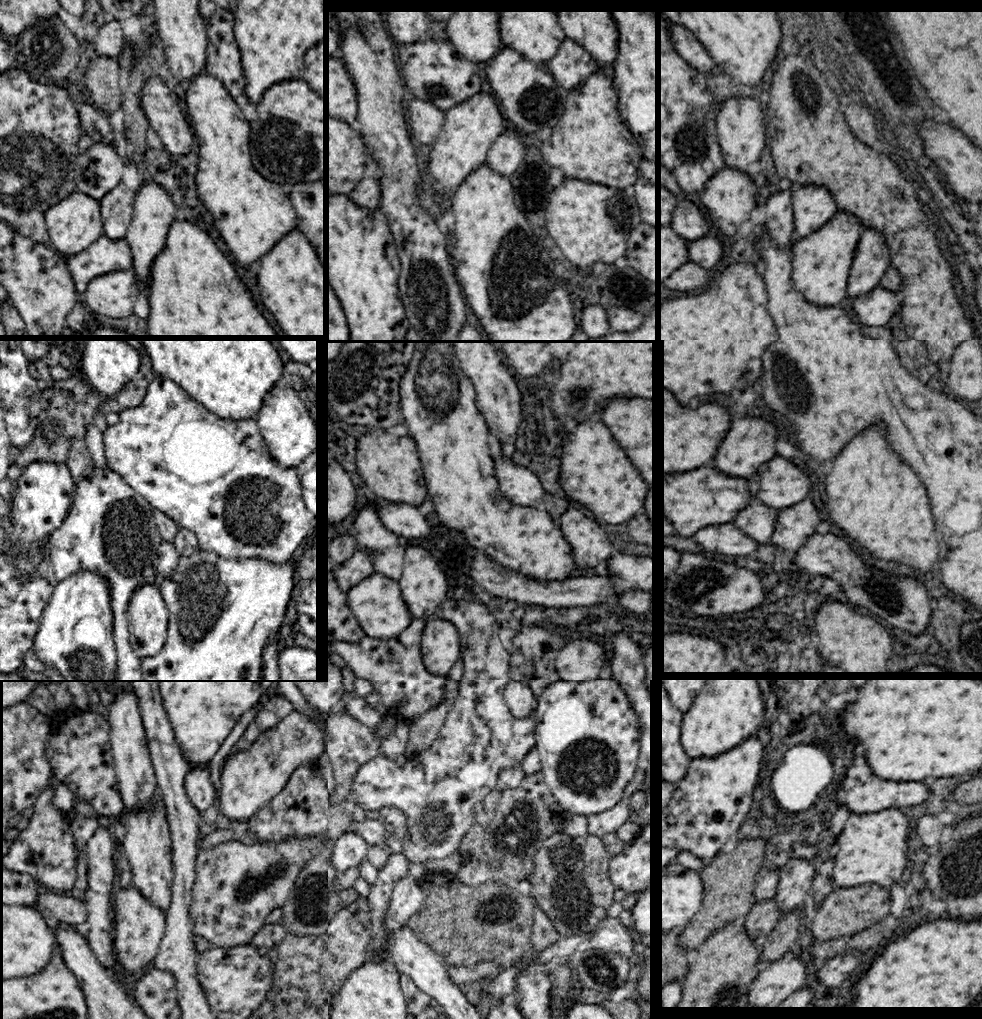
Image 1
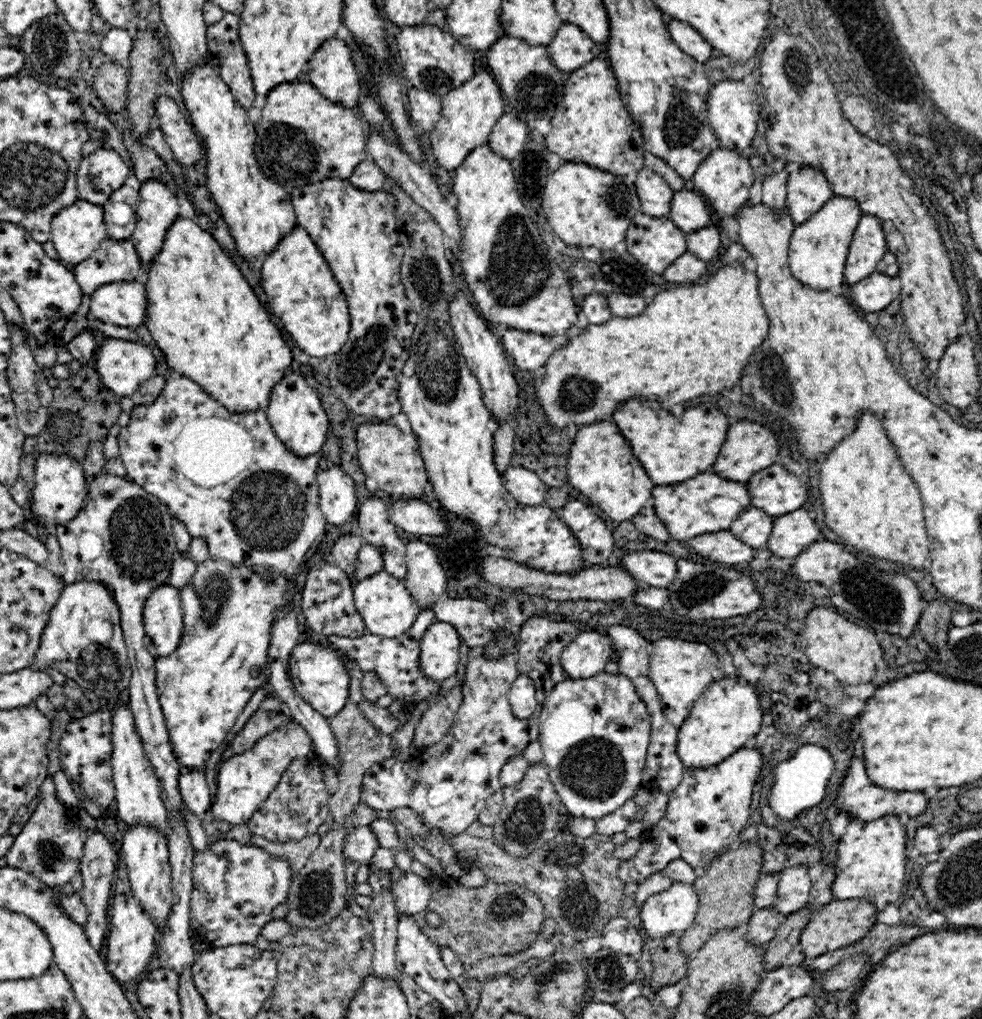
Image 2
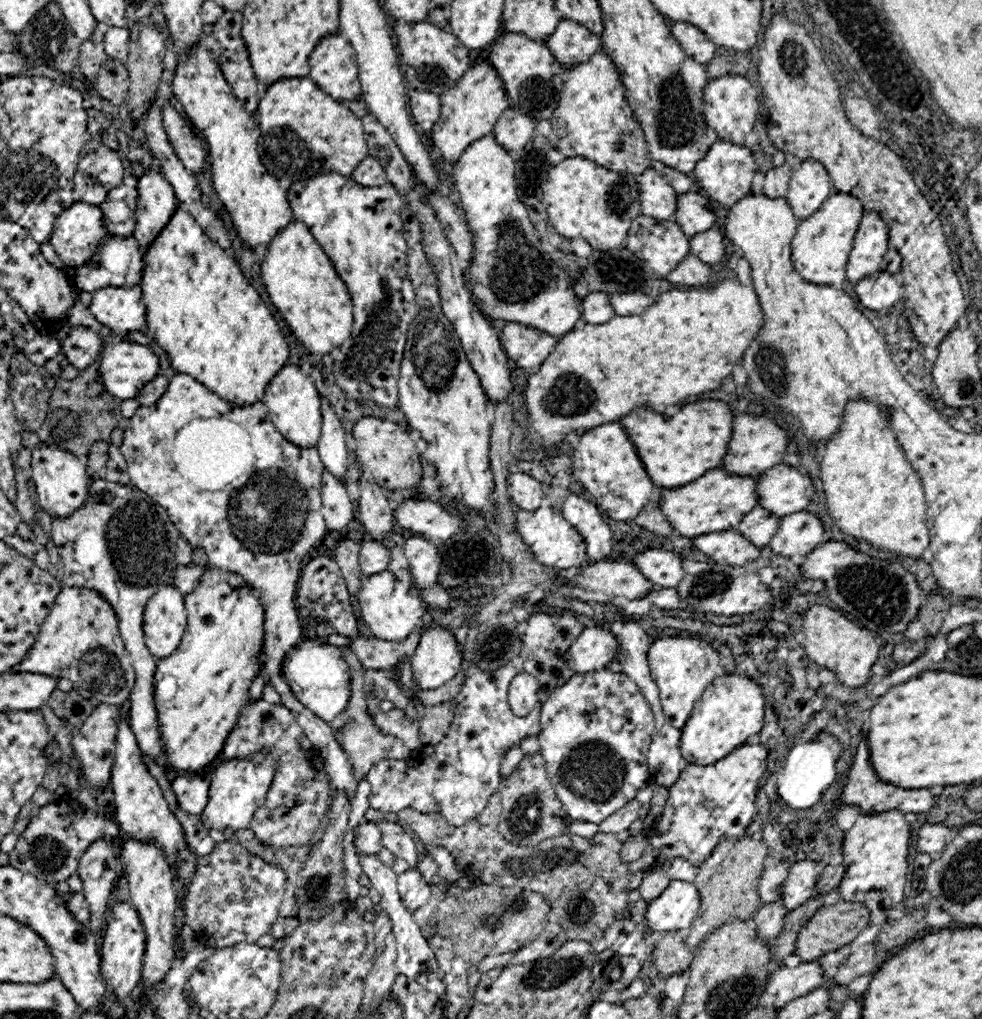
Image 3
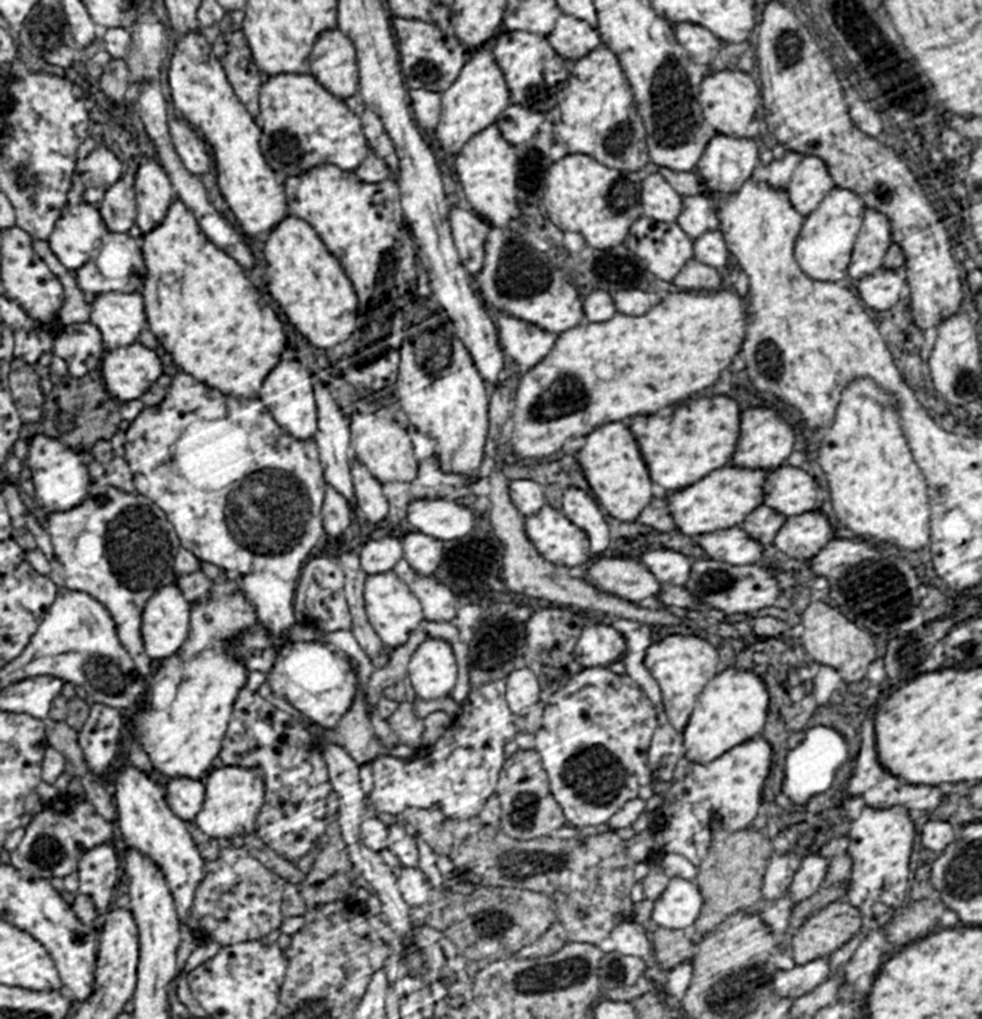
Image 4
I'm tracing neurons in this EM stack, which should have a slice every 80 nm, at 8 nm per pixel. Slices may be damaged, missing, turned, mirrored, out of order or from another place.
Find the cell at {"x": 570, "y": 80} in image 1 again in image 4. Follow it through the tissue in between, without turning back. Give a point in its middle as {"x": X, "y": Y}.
{"x": 572, "y": 38}

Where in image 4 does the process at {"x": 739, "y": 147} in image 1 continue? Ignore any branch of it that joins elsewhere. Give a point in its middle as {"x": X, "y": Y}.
{"x": 728, "y": 99}

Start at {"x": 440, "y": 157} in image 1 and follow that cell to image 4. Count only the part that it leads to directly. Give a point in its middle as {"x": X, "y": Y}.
{"x": 481, "y": 92}

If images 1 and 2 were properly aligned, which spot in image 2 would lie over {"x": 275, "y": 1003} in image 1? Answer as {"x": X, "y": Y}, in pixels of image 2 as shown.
{"x": 273, "y": 1001}

